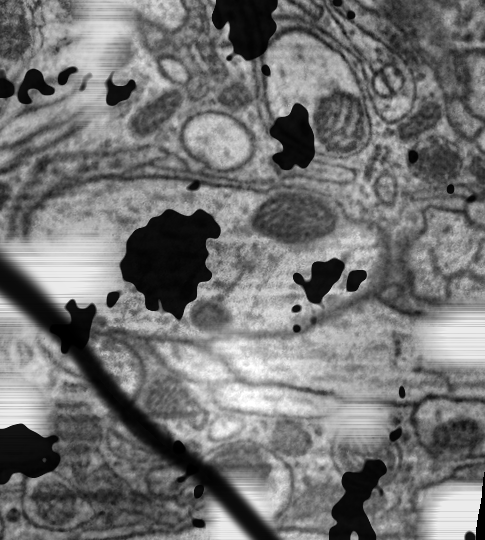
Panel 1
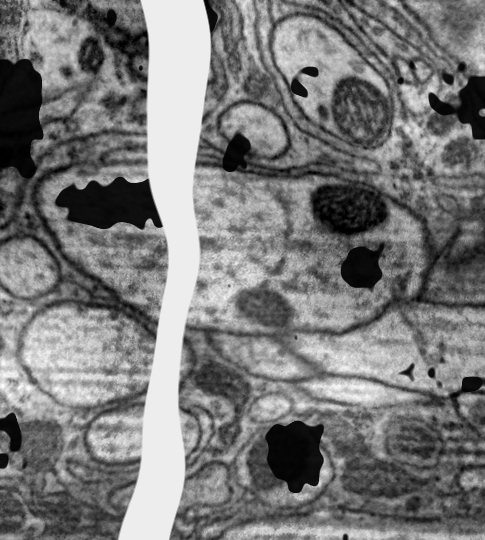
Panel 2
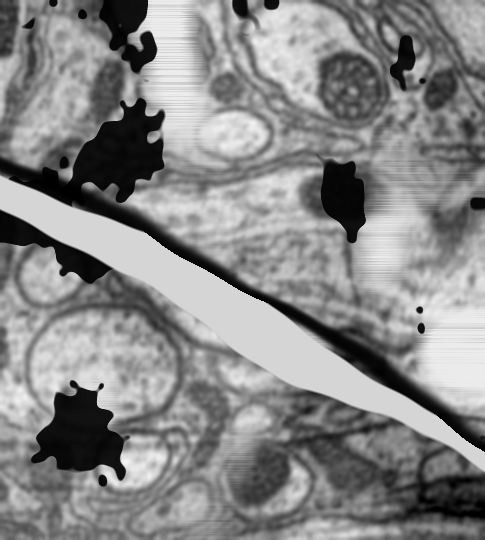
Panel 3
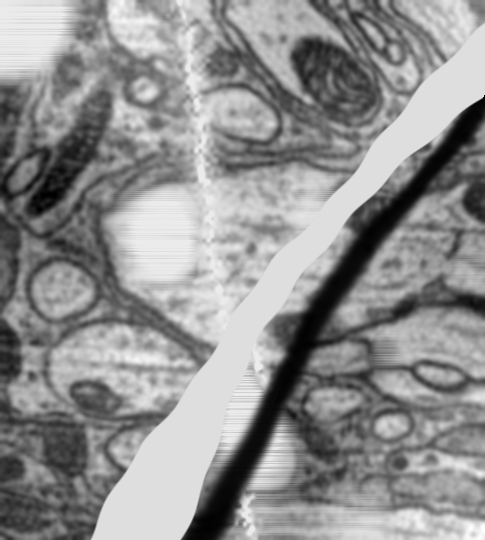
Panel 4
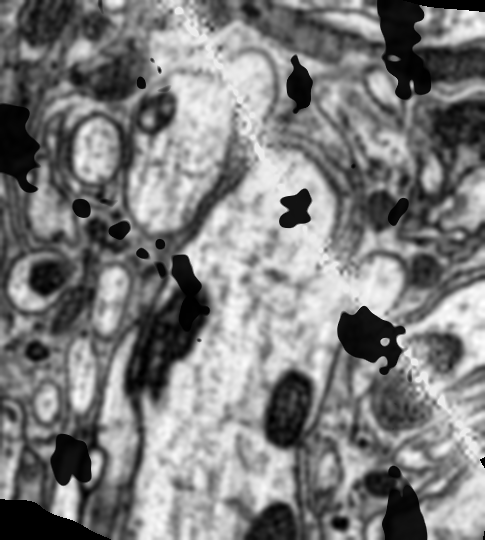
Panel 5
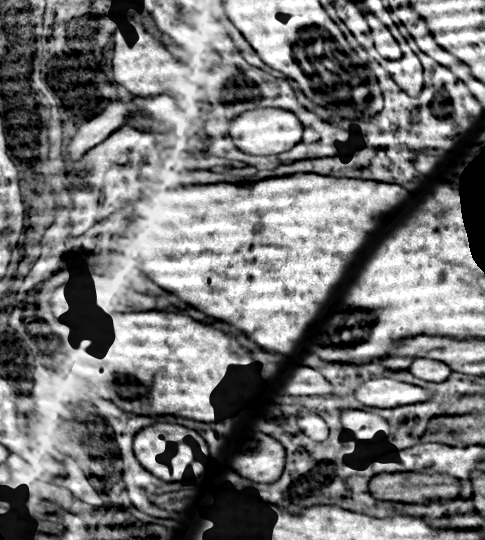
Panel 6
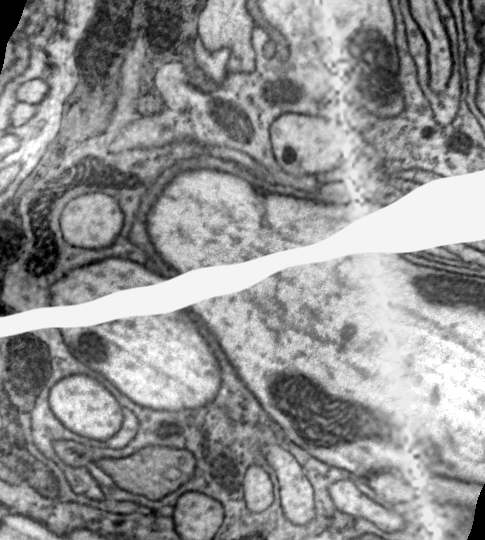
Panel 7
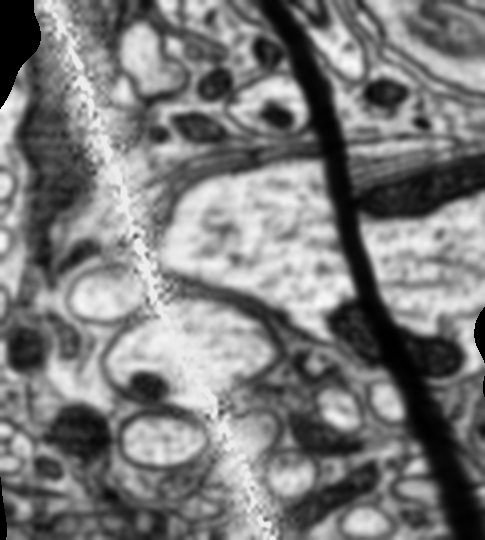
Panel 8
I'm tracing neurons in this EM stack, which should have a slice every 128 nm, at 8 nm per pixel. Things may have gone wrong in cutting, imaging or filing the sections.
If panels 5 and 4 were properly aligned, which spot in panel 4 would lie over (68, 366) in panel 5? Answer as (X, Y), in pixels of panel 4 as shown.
(340, 417)

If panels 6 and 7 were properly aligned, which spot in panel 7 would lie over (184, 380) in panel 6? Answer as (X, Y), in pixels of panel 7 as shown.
(129, 353)

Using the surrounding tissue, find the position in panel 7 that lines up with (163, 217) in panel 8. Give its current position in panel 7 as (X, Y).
(174, 194)

